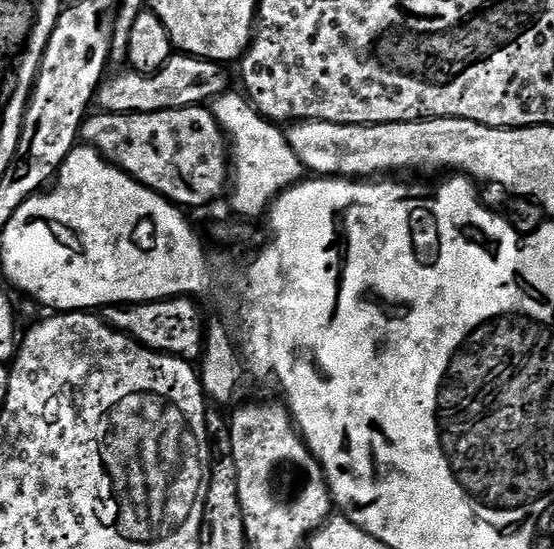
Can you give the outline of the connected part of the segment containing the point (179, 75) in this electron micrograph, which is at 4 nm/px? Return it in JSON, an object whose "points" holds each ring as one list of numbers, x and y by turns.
{"points":[[174,52,167,64,154,74,141,74,132,68,125,68,122,74,110,73,97,87,95,106,106,114,150,114,209,104,230,89,225,70,220,62,208,62,205,58,194,58,192,54]]}

